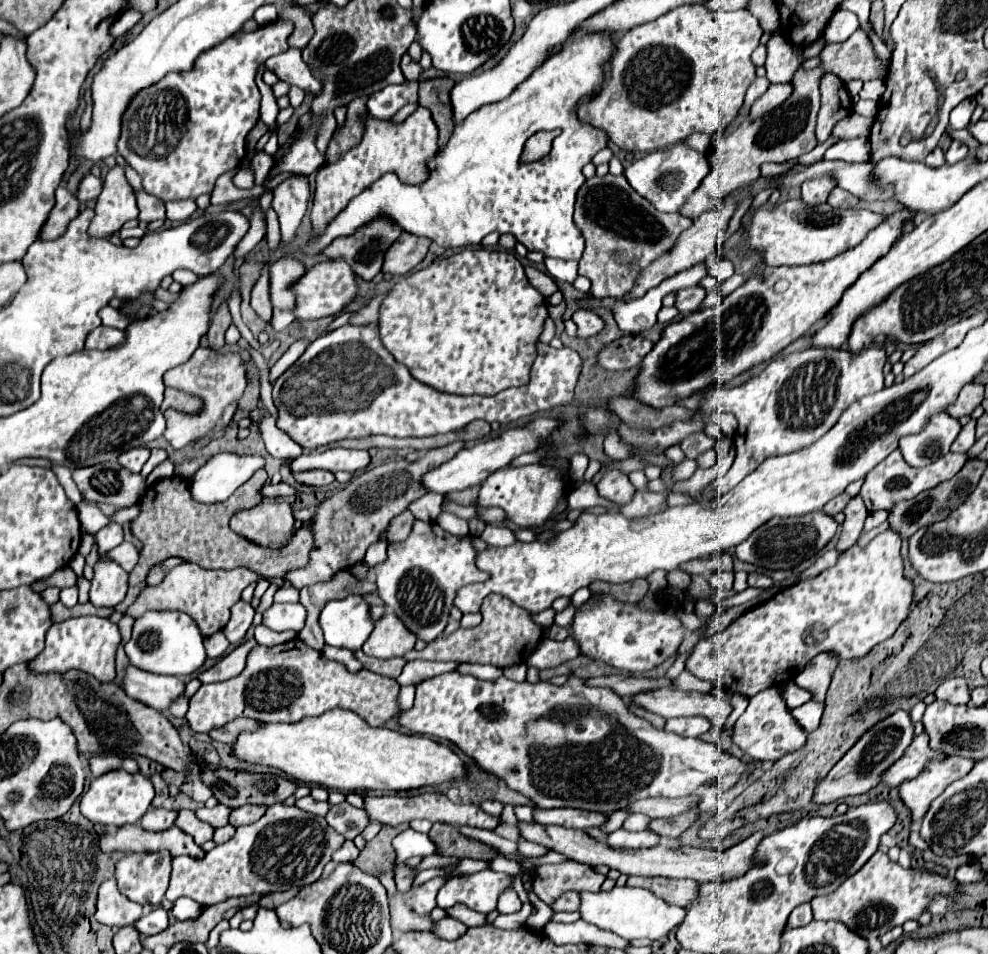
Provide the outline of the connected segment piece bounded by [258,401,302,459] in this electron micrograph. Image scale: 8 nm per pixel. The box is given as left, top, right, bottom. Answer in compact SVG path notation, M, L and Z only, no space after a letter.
M260 401L258 407L266 413L266 417L264 417L262 423L260 423L260 431L262 431L262 439L264 439L264 443L266 443L268 453L270 453L272 457L278 457L278 459L298 457L298 455L302 453L302 447L296 445L296 441L292 441L284 431L280 431L280 429L276 427L274 419L270 417L270 413L266 411L266 407L264 407L262 401Z

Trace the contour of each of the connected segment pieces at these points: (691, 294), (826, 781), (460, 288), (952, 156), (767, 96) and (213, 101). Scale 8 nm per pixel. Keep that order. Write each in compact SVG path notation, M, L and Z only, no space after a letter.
M696 285L696 287L688 287L688 289L680 289L676 293L676 303L674 307L682 313L682 315L690 315L692 311L696 311L700 307L700 303L704 301L706 297L706 291Z
M896 711L892 717L880 721L880 725L874 725L868 733L864 733L864 737L860 737L860 741L816 785L812 803L820 803L820 805L832 803L842 797L860 795L874 789L882 781L882 775L904 755L904 751L912 743L912 737L914 737L914 725L906 711Z
M464 249L402 277L380 305L378 327L382 345L398 363L408 367L416 381L442 393L496 395L504 389L528 383L536 343L546 317L548 307L542 293L528 283L520 261L512 253Z
M952 141L946 151L946 163L958 163L968 155L968 145L964 141Z
M780 83L780 85L770 85L768 91L754 101L750 107L750 117L762 117L764 113L772 111L776 105L782 105L786 97L792 93L792 83Z
M274 21L274 23L268 23L268 25L262 25L258 27L256 31L250 31L250 33L244 33L244 31L238 31L234 33L232 37L228 37L226 41L222 41L220 45L204 51L196 61L194 61L194 67L190 71L180 71L180 73L166 73L158 83L142 89L140 93L136 93L136 97L132 97L132 101L128 103L124 115L122 115L122 131L120 131L120 139L118 139L118 151L120 155L126 159L126 163L136 169L136 173L142 177L142 187L146 193L150 195L156 195L160 197L162 201L176 201L176 199L196 199L200 197L202 193L212 193L214 189L214 181L230 171L230 169L236 169L244 157L246 157L246 135L250 133L250 129L256 125L258 117L260 117L260 91L254 83L254 77L256 77L256 71L258 71L258 65L264 63L268 57L272 55L278 55L278 53L284 53L288 49L288 37L292 35L294 31L294 25L292 21Z

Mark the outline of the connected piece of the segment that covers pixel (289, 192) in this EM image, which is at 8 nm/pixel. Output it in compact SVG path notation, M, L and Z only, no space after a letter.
M290 175L274 189L272 207L278 213L284 243L290 243L294 239L300 219L306 213L308 197L310 197L310 183L308 177L304 175Z

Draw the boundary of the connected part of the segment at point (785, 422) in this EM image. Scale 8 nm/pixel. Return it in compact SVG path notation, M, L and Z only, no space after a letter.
M810 347L774 359L760 375L738 387L708 389L698 411L732 413L738 419L736 459L730 471L714 481L714 491L728 493L766 457L792 453L818 441L852 401L884 389L884 361L886 351L882 347L868 347L856 355L842 349Z

